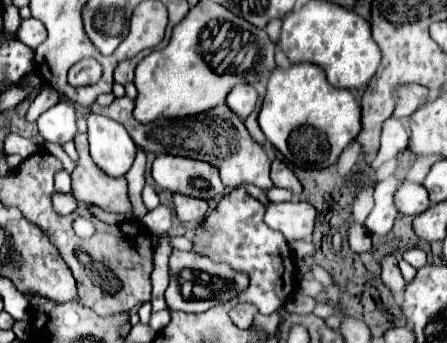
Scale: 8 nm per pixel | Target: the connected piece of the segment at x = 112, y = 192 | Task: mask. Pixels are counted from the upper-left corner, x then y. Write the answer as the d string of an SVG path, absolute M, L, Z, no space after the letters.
M77 133L74 143L78 151L78 161L72 171L72 195L80 201L102 207L104 211L116 211L122 213L126 219L130 219L132 215L126 179L108 177L92 163L86 133Z

